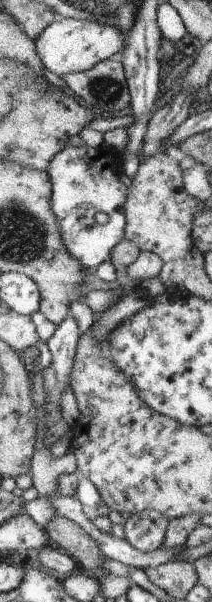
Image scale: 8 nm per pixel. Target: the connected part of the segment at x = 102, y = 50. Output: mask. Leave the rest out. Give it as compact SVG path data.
M60 18L47 25L34 41L35 53L41 59L43 67L60 78L69 73L91 69L93 65L112 58L124 46L121 29L89 19Z

